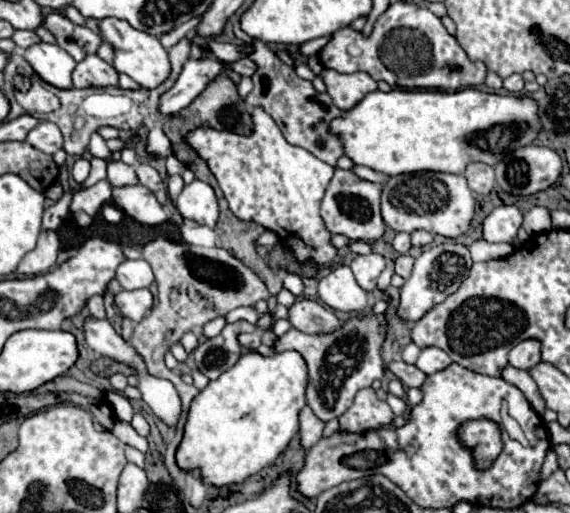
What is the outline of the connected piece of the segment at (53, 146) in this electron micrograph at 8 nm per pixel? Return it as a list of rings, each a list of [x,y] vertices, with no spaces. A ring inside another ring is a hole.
[[[40,122],[27,135],[27,143],[43,153],[55,153],[63,147],[63,136],[54,123]]]

